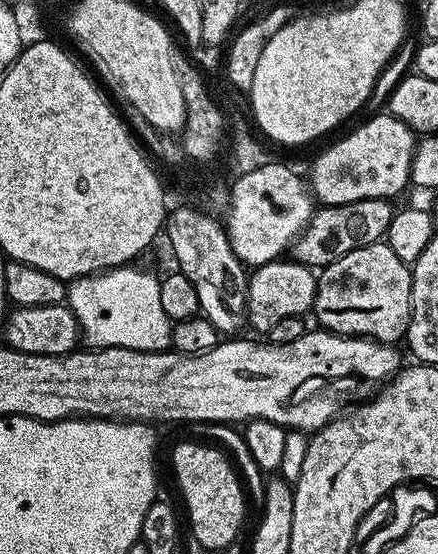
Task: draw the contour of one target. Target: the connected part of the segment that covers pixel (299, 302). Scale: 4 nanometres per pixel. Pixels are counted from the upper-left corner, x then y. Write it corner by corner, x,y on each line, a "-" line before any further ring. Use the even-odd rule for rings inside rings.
279,260
257,267
248,278
246,320
249,329
259,330
262,333
259,335
266,336
272,328
276,328
276,324
280,324
280,320
309,315
314,309
317,287
315,271
299,262

